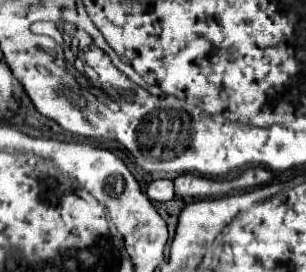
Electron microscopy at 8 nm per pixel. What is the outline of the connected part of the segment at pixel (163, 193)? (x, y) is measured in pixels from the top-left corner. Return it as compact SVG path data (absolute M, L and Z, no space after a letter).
M153 180L147 186L147 198L151 202L169 202L173 196L173 180Z

